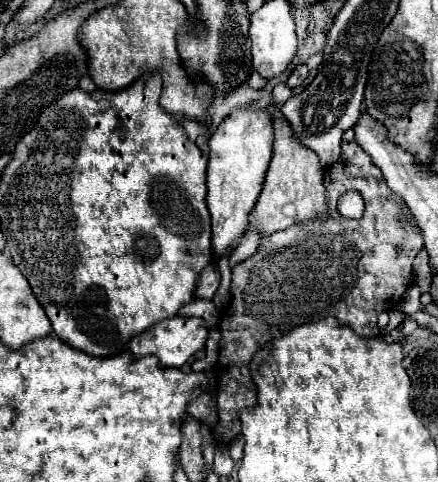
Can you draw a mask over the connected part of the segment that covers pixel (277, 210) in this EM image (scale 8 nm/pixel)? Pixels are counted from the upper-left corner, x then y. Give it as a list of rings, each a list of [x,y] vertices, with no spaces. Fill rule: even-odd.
[[[273,116],[273,158],[263,182],[263,190],[257,198],[255,208],[249,214],[249,230],[259,228],[263,236],[269,236],[277,230],[293,226],[295,222],[305,222],[309,218],[323,218],[329,216],[329,208],[325,202],[325,188],[323,188],[323,168],[319,158],[313,150],[303,146],[283,116]]]

